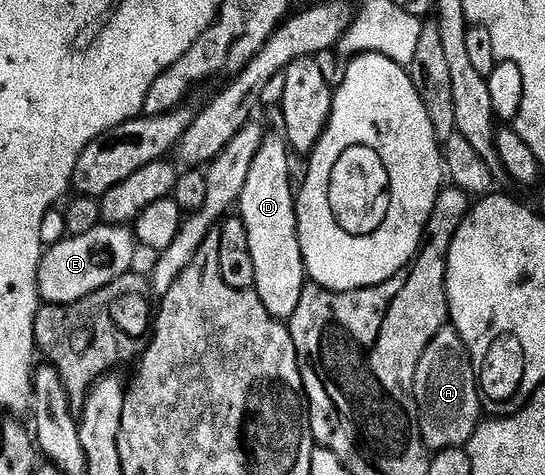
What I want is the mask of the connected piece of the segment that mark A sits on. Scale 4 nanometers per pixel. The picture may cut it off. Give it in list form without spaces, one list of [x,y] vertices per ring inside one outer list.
[[[448,324],[443,327],[433,340],[429,340],[429,348],[421,356],[417,364],[415,377],[415,403],[419,409],[419,427],[421,436],[428,451],[438,452],[449,448],[466,447],[467,441],[473,436],[481,421],[481,399],[479,396],[479,382],[475,379],[475,365],[471,363],[471,354],[467,345],[461,340],[454,326]]]

